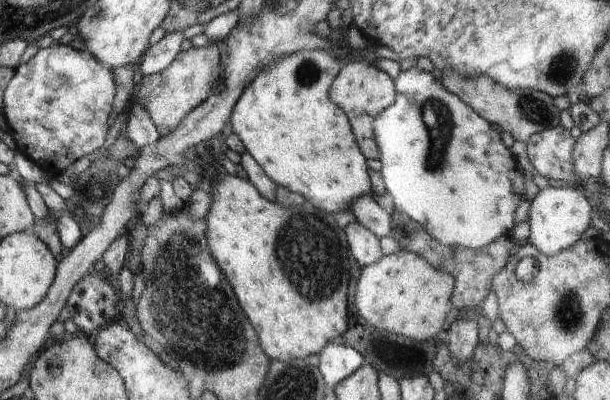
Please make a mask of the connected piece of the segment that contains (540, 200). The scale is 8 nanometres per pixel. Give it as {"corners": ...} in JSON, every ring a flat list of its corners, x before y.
{"corners":[[548,186,540,190,530,203,528,241,544,255,553,256,555,253,573,246,591,226,592,207,580,186,568,188]]}

